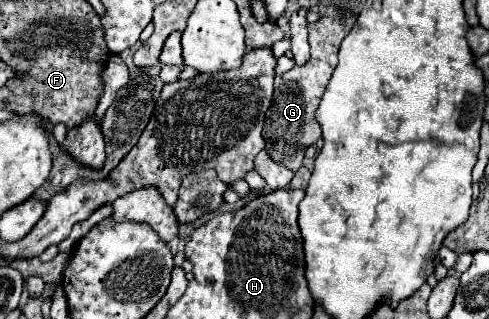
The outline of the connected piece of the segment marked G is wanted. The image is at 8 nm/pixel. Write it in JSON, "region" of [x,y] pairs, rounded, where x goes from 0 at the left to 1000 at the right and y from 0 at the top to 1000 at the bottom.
{"region":[[[663,50],[650,69],[630,75],[630,132],[638,157],[634,188],[560,245],[560,307],[556,307],[556,339],[548,339],[544,351],[536,433],[544,445],[544,476],[552,483],[552,495],[597,539],[609,539],[618,527],[626,464],[638,458],[646,439],[654,439],[654,389],[642,357],[663,295],[663,276],[687,213],[691,144],[699,119],[720,94],[724,69],[728,69],[724,56],[683,63]]]}

